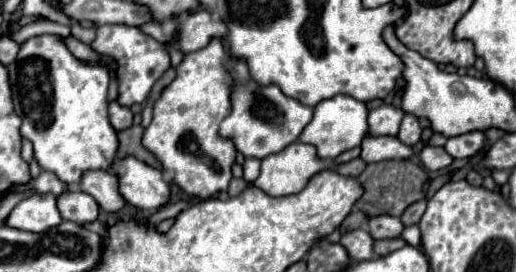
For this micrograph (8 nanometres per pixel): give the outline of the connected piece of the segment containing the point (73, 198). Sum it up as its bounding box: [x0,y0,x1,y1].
[57,189,99,223]

